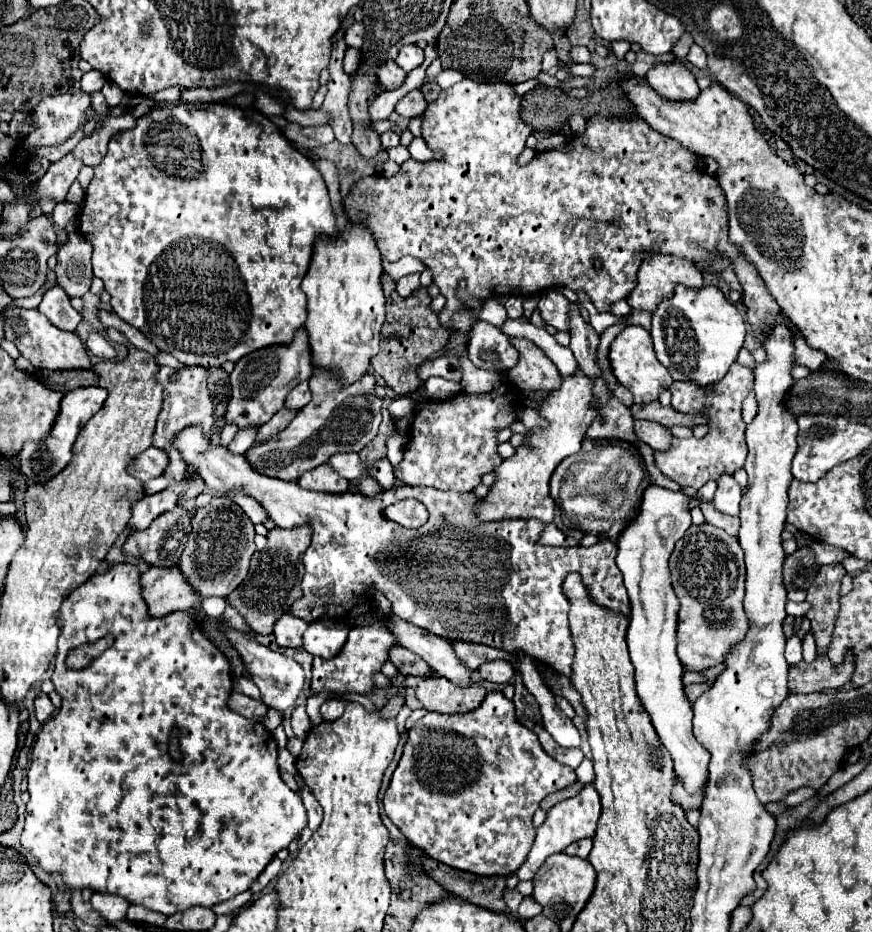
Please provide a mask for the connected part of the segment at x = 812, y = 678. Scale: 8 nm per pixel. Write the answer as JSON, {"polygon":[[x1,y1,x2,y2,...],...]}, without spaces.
{"polygon":[[817,655,813,663,797,663,789,669,791,693,815,693,831,691,849,683,853,673,853,661,845,661,841,667,833,667,827,655]]}

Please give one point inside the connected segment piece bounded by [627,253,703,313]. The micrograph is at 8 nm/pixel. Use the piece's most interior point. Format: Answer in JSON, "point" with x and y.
{"point":[657,278]}

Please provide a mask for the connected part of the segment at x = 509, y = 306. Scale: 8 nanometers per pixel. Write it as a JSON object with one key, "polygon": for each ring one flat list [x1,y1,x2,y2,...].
{"polygon":[[509,297,509,301,505,303,505,309,507,309,507,317,511,319,519,319,523,315,523,299,521,297]]}

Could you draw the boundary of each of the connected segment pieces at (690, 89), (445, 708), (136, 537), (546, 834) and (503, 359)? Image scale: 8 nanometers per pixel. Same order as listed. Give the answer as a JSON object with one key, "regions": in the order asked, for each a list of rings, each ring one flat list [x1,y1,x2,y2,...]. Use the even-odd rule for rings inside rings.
{"regions":[[[675,59,671,63,657,63,653,65,645,79,653,85,653,89,673,101,689,101,695,99,699,95,699,85,695,81,695,75,691,73,691,69]],[[443,677,421,679,417,685,417,699,427,711,435,713,469,713,481,705,487,691,483,683,475,683,467,689,455,687]],[[175,507,159,515,145,531,131,533,123,545,123,553,139,557,153,567,175,567,187,545,189,531,189,513,183,507]],[[585,785,577,797,565,799,561,803,557,803,555,807,551,807,547,811,547,819,541,827,537,828,537,837,533,841,533,847,527,855,527,861,517,869,517,877,519,881,527,881,533,879,533,875,537,873,537,869,543,865,543,861,553,855,553,853,563,853,571,843,585,839,585,837,593,837,595,835,595,827,601,815,601,803,599,803,599,793,595,791,593,785]],[[477,321,469,331,467,357,481,369,507,371,517,365,519,353,499,327]]]}

